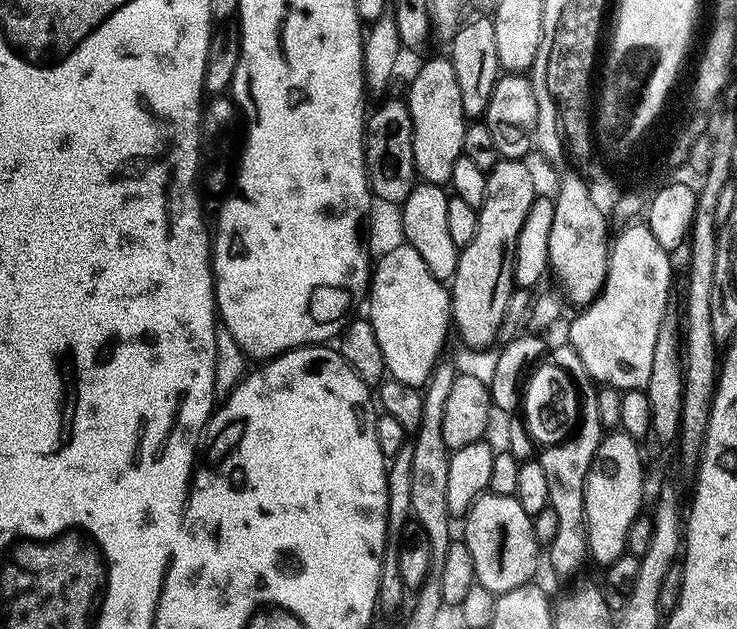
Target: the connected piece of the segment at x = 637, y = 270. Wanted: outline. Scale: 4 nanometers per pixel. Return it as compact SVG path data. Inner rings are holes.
M636 222L615 237L611 245L611 260L608 277L600 296L572 324L567 343L580 356L590 358L590 371L597 385L621 390L646 390L654 367L654 350L657 349L659 328L669 315L668 298L672 294L672 274L674 267L669 252L662 250L658 238L648 228L647 223Z

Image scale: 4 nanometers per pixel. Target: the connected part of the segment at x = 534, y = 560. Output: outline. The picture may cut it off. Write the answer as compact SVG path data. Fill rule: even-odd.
M485 494L480 497L473 508L463 517L464 543L474 558L476 582L495 597L510 590L533 583L537 579L536 571L540 568L540 544L536 541L536 528L533 517L522 510L515 496L493 496Z

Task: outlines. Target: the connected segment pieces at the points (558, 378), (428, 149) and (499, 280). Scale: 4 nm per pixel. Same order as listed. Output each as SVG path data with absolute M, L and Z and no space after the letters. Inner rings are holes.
M550 358L545 359L526 381L522 419L529 434L541 449L553 448L582 434L582 426L589 421L589 396L581 379L558 366Z
M451 59L432 60L420 68L412 89L406 95L410 118L414 122L414 158L419 179L425 184L451 185L455 164L464 156L464 143L470 121L464 115L462 106L462 89L458 87L458 74L454 74Z
M501 159L492 172L487 173L488 185L486 186L485 204L480 207L477 218L477 233L474 240L465 246L460 253L458 270L455 280L450 284L452 297L452 318L455 331L460 331L464 339L465 349L491 349L500 339L500 331L510 306L512 293L516 286L516 251L518 238L522 234L522 226L526 226L526 217L530 214L530 206L534 206L536 192L533 176L527 169L524 160Z

